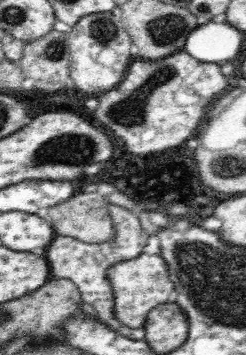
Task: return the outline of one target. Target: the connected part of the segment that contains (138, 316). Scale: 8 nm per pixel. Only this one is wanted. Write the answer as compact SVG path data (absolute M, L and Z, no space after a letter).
M142 252L137 258L117 263L109 269L107 274L114 290L115 314L124 325L132 329L142 328L150 310L163 303L175 303L175 288L168 278L168 266L162 256Z

